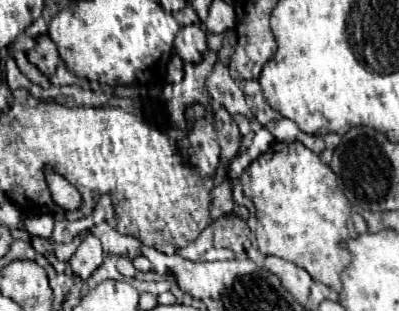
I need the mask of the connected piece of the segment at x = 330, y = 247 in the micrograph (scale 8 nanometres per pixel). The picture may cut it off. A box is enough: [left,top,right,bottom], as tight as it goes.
[241,141,351,291]

